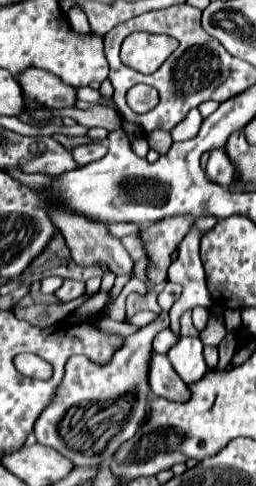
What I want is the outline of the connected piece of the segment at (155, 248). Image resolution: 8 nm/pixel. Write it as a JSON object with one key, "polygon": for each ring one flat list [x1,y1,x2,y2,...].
{"polygon":[[164,219,162,223,152,223,150,227,142,229,140,237,150,257,148,279,152,283,168,281,166,271,170,265,170,255,190,231,192,221,194,219]]}

